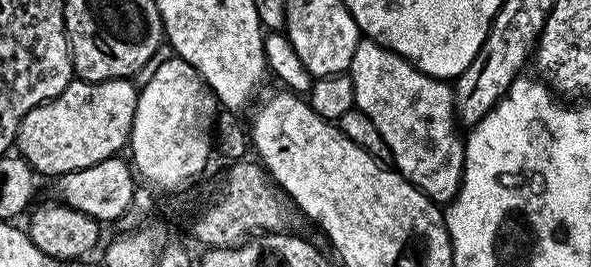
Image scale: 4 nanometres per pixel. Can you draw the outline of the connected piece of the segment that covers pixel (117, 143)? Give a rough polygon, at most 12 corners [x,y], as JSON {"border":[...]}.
{"border":[[130,78],[71,80],[24,116],[39,175],[92,168],[130,141]]}

